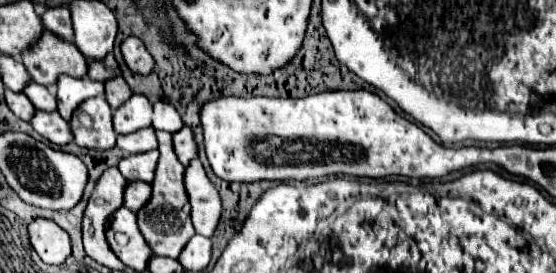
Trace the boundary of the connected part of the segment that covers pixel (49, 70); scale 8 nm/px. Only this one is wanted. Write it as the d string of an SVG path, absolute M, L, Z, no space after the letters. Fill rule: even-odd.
M45 30L43 42L39 42L39 46L31 50L31 54L23 54L23 64L27 66L33 82L53 86L57 84L61 74L85 78L89 62L75 44L63 42L61 38L55 38L55 34Z

